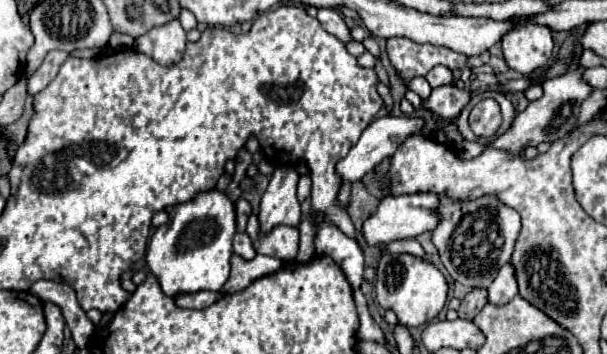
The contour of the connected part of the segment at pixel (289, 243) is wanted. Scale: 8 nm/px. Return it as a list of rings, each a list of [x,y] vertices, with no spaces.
[[[255,214],[249,216],[246,233],[253,239],[253,247],[257,253],[277,257],[281,261],[293,261],[299,251],[299,231],[289,225],[279,225],[267,235],[259,235],[259,222]]]

